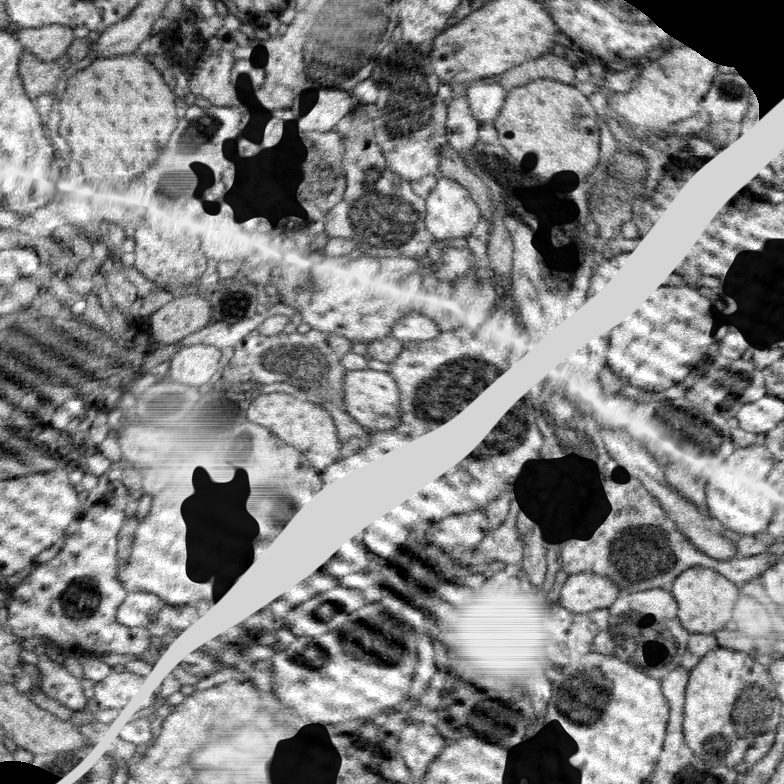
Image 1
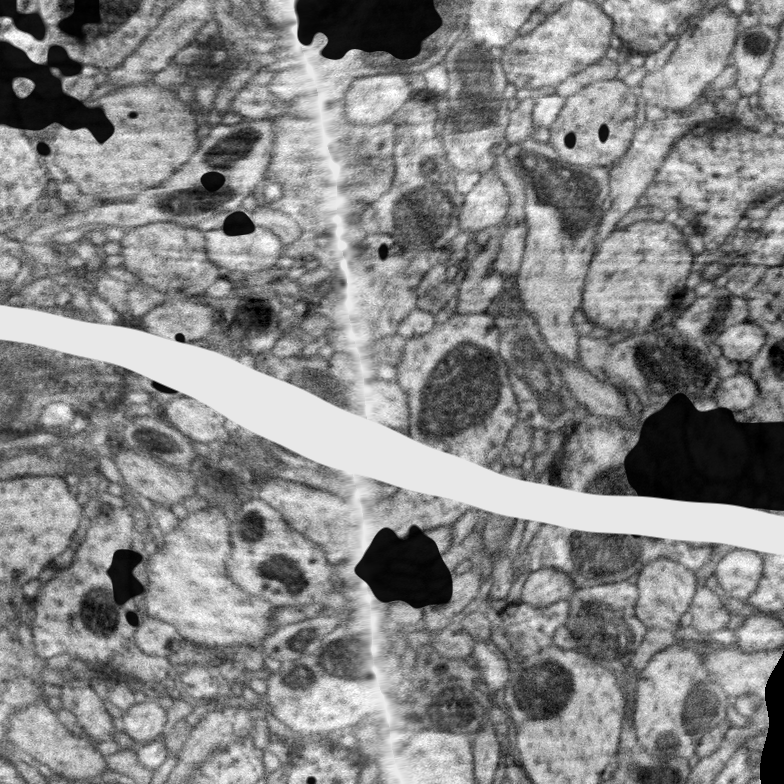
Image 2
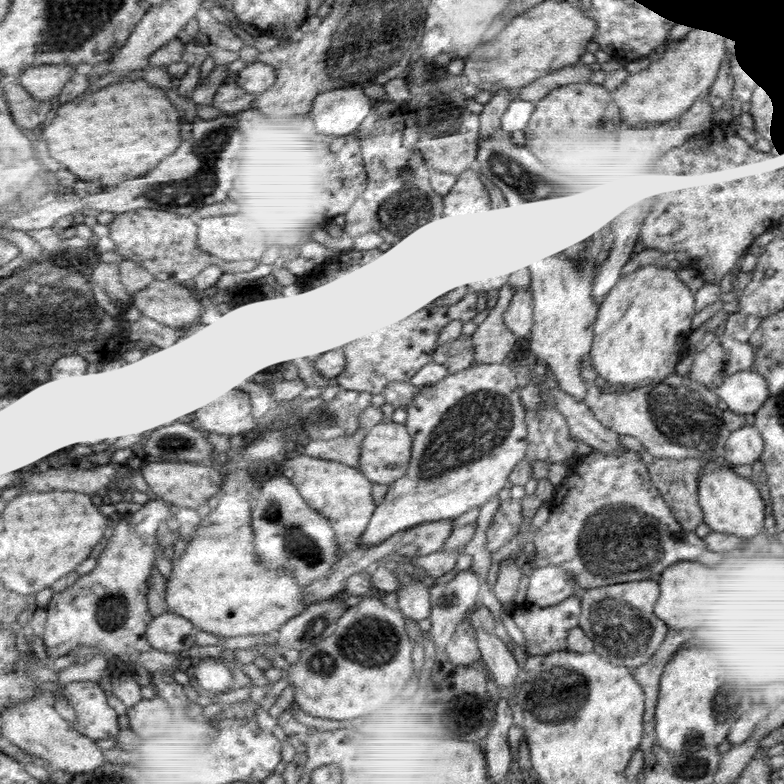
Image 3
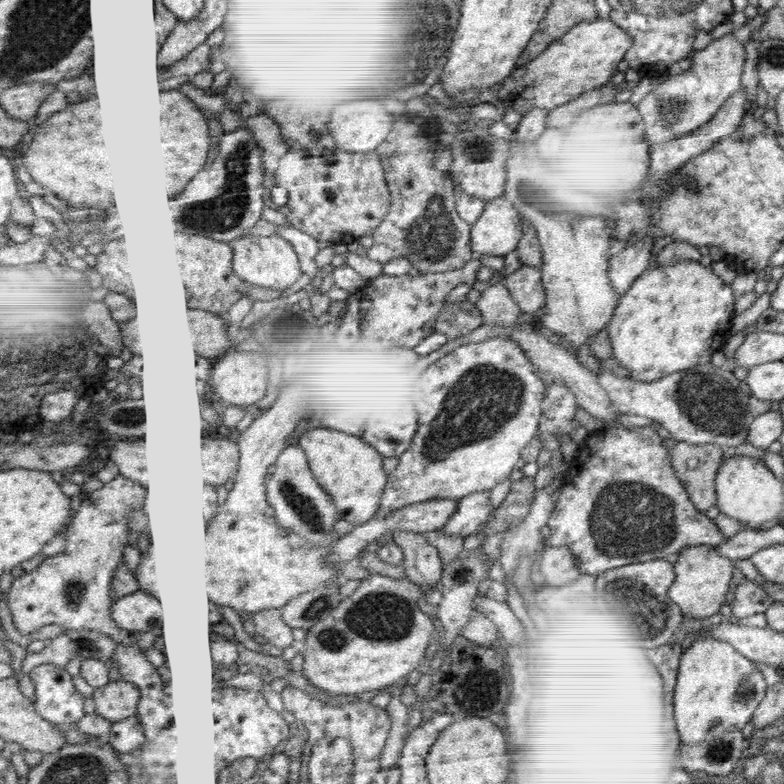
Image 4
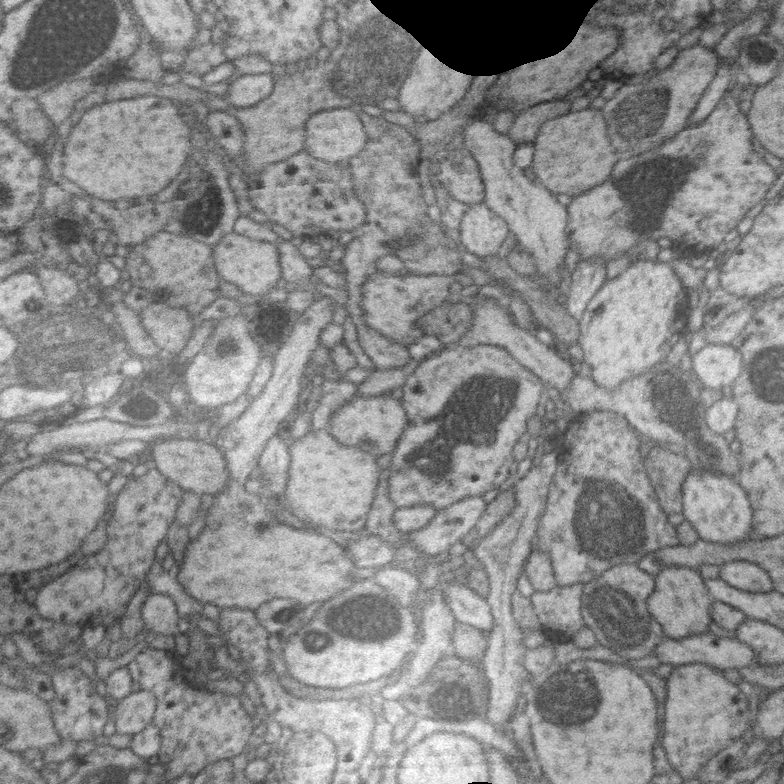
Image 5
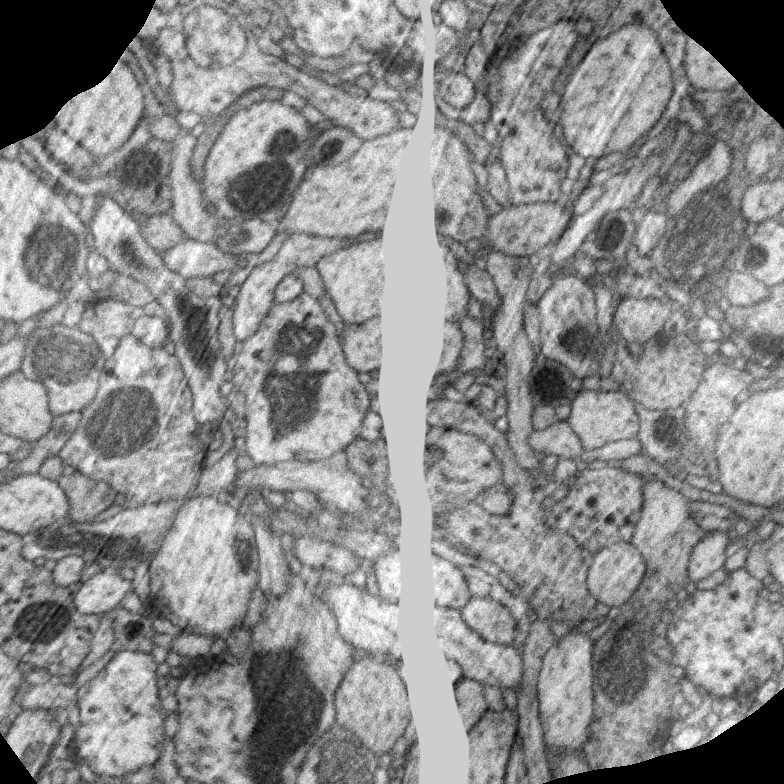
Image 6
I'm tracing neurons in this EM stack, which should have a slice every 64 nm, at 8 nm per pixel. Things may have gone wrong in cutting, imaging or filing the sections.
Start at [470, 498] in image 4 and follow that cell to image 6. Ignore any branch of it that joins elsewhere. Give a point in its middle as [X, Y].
[253, 297]

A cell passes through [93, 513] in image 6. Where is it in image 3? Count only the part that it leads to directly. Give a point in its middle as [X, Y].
[676, 481]

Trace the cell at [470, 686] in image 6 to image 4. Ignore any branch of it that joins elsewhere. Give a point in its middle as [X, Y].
[562, 119]

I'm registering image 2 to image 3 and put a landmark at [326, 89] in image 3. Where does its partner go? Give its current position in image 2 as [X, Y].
[360, 76]

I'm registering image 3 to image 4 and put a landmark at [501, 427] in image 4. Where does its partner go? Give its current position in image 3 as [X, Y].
[492, 451]

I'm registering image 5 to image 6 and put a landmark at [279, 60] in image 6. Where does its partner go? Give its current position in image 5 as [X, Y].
[273, 711]

